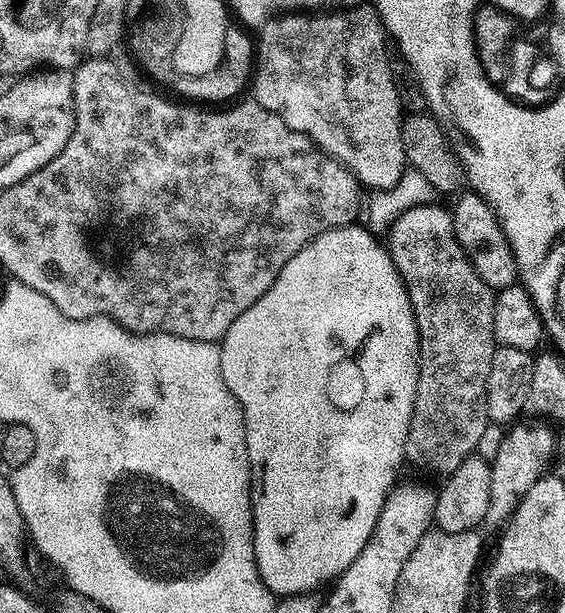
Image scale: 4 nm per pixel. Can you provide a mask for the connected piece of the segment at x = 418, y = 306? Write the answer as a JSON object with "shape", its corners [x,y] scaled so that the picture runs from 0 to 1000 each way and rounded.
{"shape":[[[775,330],[740,334],[735,339],[719,341],[713,347],[708,347],[697,365],[688,372],[680,396],[688,405],[694,427],[701,434],[701,440],[719,468],[719,478],[729,499],[729,512],[736,519],[736,538],[740,540],[736,656],[729,662],[729,682],[722,695],[722,715],[715,721],[715,734],[719,736],[715,750],[724,762],[727,757],[733,763],[779,773],[777,777],[791,777],[800,767],[807,767],[814,760],[814,754],[821,754],[821,747],[844,739],[850,713],[857,710],[857,701],[864,690],[860,684],[860,631],[864,630],[864,604],[871,604],[871,577],[878,566],[878,556],[874,553],[874,485],[878,476],[876,471],[862,467],[857,454],[850,454],[850,447],[842,447],[842,440],[835,434],[828,414],[821,414],[821,408],[814,401],[814,395],[807,385],[807,375],[804,374],[802,344],[795,338],[781,339]]]}

